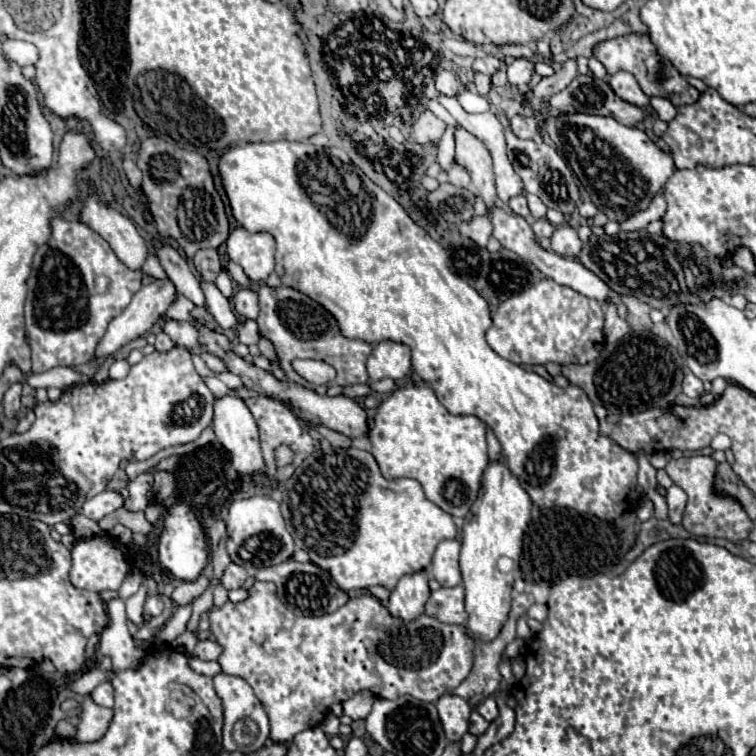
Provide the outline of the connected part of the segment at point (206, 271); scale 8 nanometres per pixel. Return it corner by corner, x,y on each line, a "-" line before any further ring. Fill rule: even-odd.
201,249
195,259
193,259
195,269
199,271
201,279
207,283
215,283
217,275
221,273
221,263
219,263
219,255
215,249

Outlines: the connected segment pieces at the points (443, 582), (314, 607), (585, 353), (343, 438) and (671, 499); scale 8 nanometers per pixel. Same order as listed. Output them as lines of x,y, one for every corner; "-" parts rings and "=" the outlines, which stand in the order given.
447,539
439,543
433,563
431,563
431,573
439,581
441,587
455,587
461,585
461,571
459,571
459,549
461,543
457,539
=
285,561
279,565
271,565
261,569
255,579
259,581
273,581
277,585
277,595
279,599
287,605
289,611
293,611
295,615
325,615
325,613
333,613
339,607
343,607
347,603
347,593
343,589
339,589
333,581
331,575
327,575
327,571
323,571
321,567
315,567
315,563
297,563
297,561
=
541,279
497,307
485,339
495,353
515,365
589,363
597,359
605,343
603,309
595,299
587,299
571,287
563,287
553,279
=
317,425
317,431
319,431
321,437
327,439
333,447
351,447
351,439
349,439
347,435
339,435
337,431
331,431
331,429
323,427
323,425
=
671,485
667,489
667,505
669,505
669,521
679,525
683,511
685,511
685,503
687,503
687,495
679,485

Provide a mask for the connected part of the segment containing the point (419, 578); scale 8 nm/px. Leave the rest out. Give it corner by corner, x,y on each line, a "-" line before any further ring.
419,571
415,575
405,575
397,587
393,589
393,595
401,599
401,603
389,603
387,609
397,619
403,619
405,623
411,619
417,619
425,613
425,603
429,599
429,585
427,585
427,571

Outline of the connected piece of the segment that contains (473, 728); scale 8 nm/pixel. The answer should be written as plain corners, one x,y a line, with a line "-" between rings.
473,711
471,713
471,719
469,719
469,733
473,733
473,735
481,735
481,733
485,733
485,729
489,727
489,723
477,713
477,711

